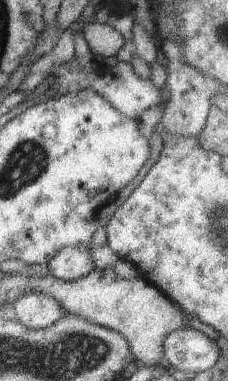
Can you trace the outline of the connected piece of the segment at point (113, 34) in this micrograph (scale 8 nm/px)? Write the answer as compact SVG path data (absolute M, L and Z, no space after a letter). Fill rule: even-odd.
M90 22L83 28L83 33L91 52L99 60L116 56L118 50L126 44L120 31L107 24Z

